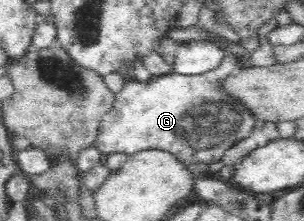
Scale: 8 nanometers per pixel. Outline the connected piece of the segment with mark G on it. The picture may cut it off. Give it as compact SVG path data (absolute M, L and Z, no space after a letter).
M227 52L217 68L203 74L185 76L173 72L153 77L149 82L126 79L121 90L115 93L111 110L108 110L101 119L98 135L94 141L95 149L105 154L120 152L127 156L142 150L164 150L174 154L179 162L186 165L191 163L209 165L212 162L219 162L226 150L249 138L255 129L255 114L247 106L240 104L235 97L230 96L222 86L223 81L247 68L243 59L248 58Z

